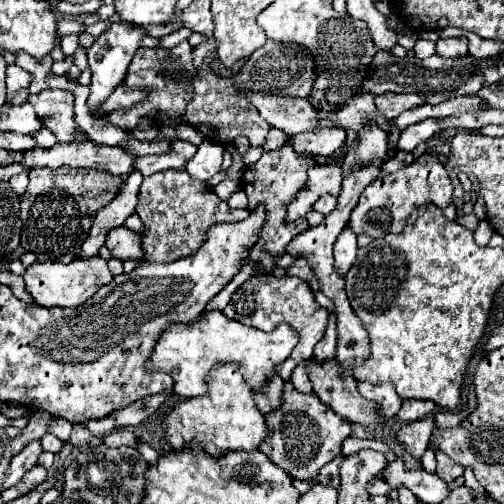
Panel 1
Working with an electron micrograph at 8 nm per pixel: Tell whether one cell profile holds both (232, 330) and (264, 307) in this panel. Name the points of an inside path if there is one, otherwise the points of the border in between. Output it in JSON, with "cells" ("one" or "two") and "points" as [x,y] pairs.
{"cells":"two","points":[[223,311],[227,318],[237,320],[237,322],[243,323],[245,326],[256,328],[263,332],[272,332],[278,326],[278,323],[287,324]]}

